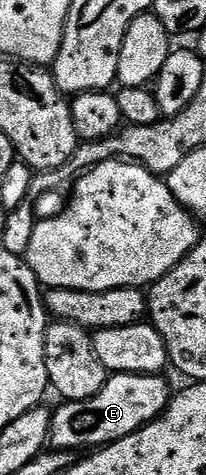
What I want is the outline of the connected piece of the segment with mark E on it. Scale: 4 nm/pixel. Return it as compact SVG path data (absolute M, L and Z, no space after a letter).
M112 373L107 379L107 383L101 388L101 392L97 392L97 396L89 396L89 400L77 400L76 402L64 401L59 404L63 406L54 407L51 416L50 445L56 450L82 452L86 446L91 446L90 448L109 446L112 442L137 432L142 426L148 426L171 403L173 389L171 390L170 384L165 379L163 374Z

